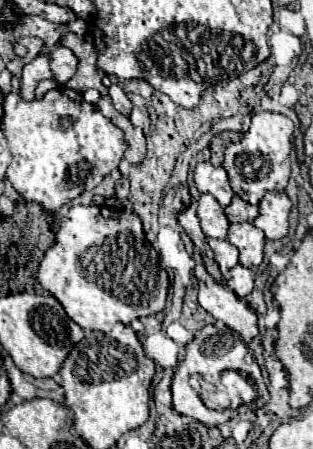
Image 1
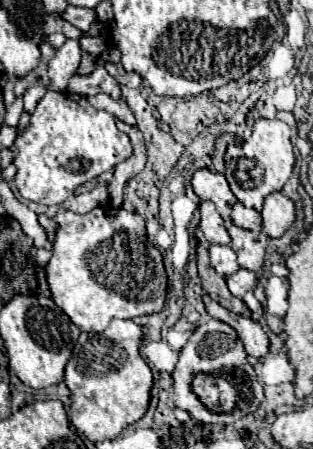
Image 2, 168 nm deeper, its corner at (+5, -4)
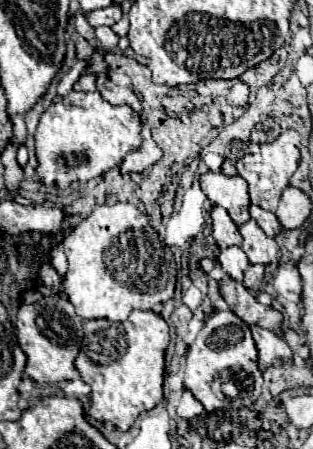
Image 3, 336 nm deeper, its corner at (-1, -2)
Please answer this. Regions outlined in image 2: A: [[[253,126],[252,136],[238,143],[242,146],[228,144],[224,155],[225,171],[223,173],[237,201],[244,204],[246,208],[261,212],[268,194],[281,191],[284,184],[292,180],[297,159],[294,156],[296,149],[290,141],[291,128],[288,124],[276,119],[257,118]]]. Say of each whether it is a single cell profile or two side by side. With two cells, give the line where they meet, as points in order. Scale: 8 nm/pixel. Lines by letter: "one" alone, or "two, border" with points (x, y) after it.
A: one

